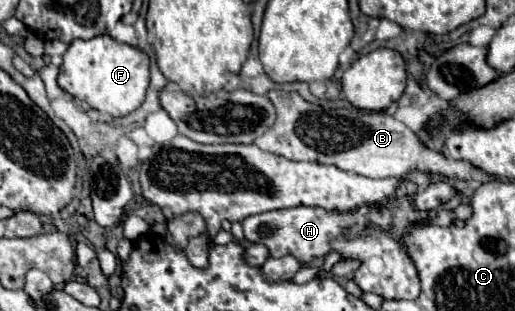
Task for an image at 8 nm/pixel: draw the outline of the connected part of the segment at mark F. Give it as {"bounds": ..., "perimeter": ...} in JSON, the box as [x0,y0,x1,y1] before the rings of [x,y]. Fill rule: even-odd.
{"bounds":[59,33,149,117],"perimeter":[[[107,33],[97,35],[89,41],[77,39],[63,55],[63,65],[59,69],[59,87],[71,93],[77,101],[97,109],[99,113],[123,117],[139,109],[145,101],[145,91],[149,87],[149,57],[139,47],[119,43]]]}

